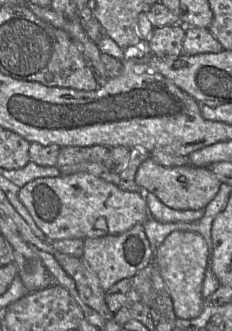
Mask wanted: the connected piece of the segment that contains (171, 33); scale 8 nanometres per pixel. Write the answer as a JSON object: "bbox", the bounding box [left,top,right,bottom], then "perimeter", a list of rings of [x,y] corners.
{"bbox":[147,26,184,58],"perimeter":[[[164,26],[153,29],[147,42],[147,51],[159,58],[176,58],[182,54],[184,26]]]}

